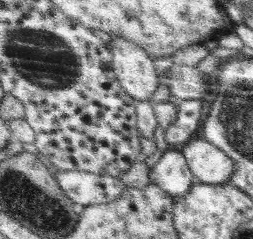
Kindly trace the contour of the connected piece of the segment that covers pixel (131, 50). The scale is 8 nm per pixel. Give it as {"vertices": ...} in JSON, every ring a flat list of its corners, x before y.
{"vertices":[[126,37,113,38,110,50,114,53,114,67,117,70,118,77,121,80,122,86,131,94,134,95,139,101,152,100,154,92,162,86,160,77,158,77,158,70,154,64,153,56,138,43,132,42]]}

